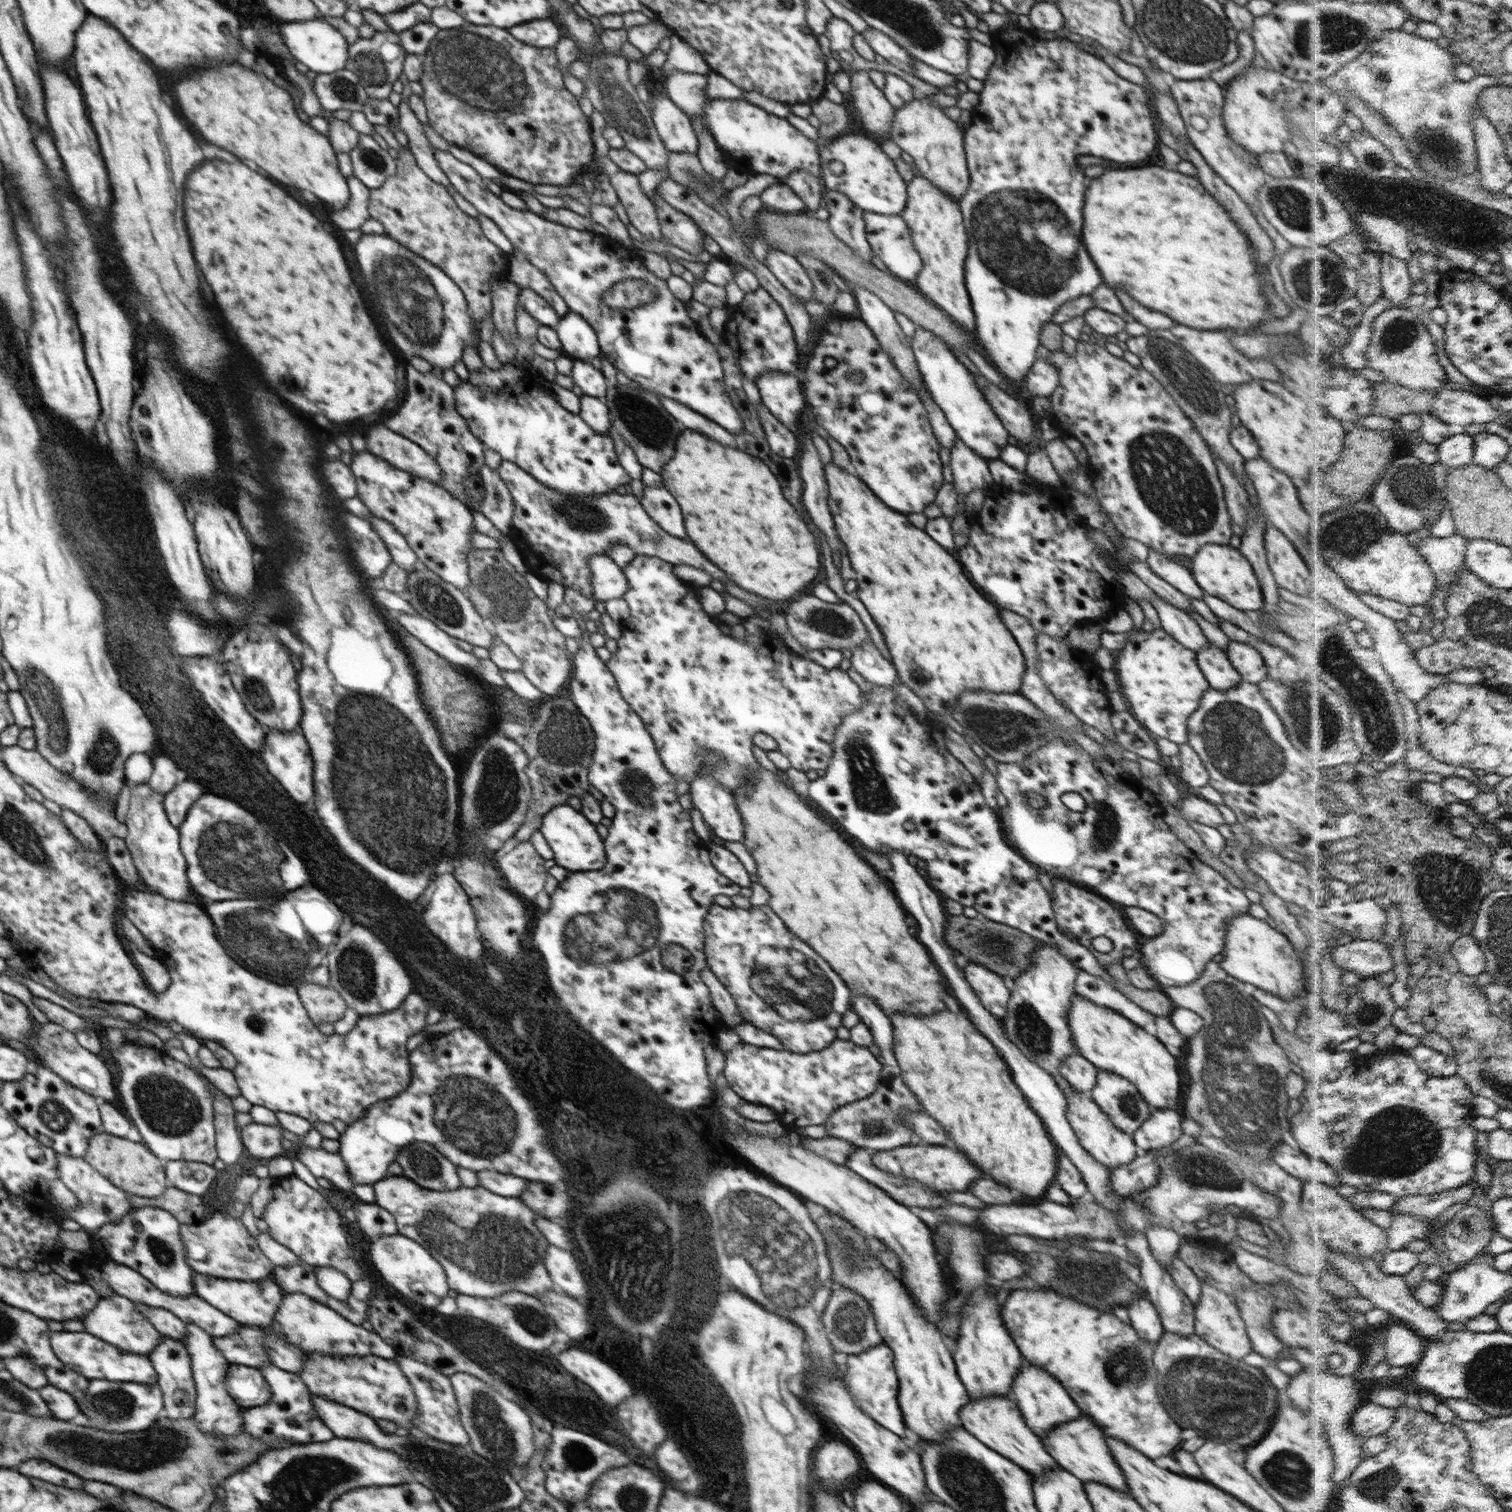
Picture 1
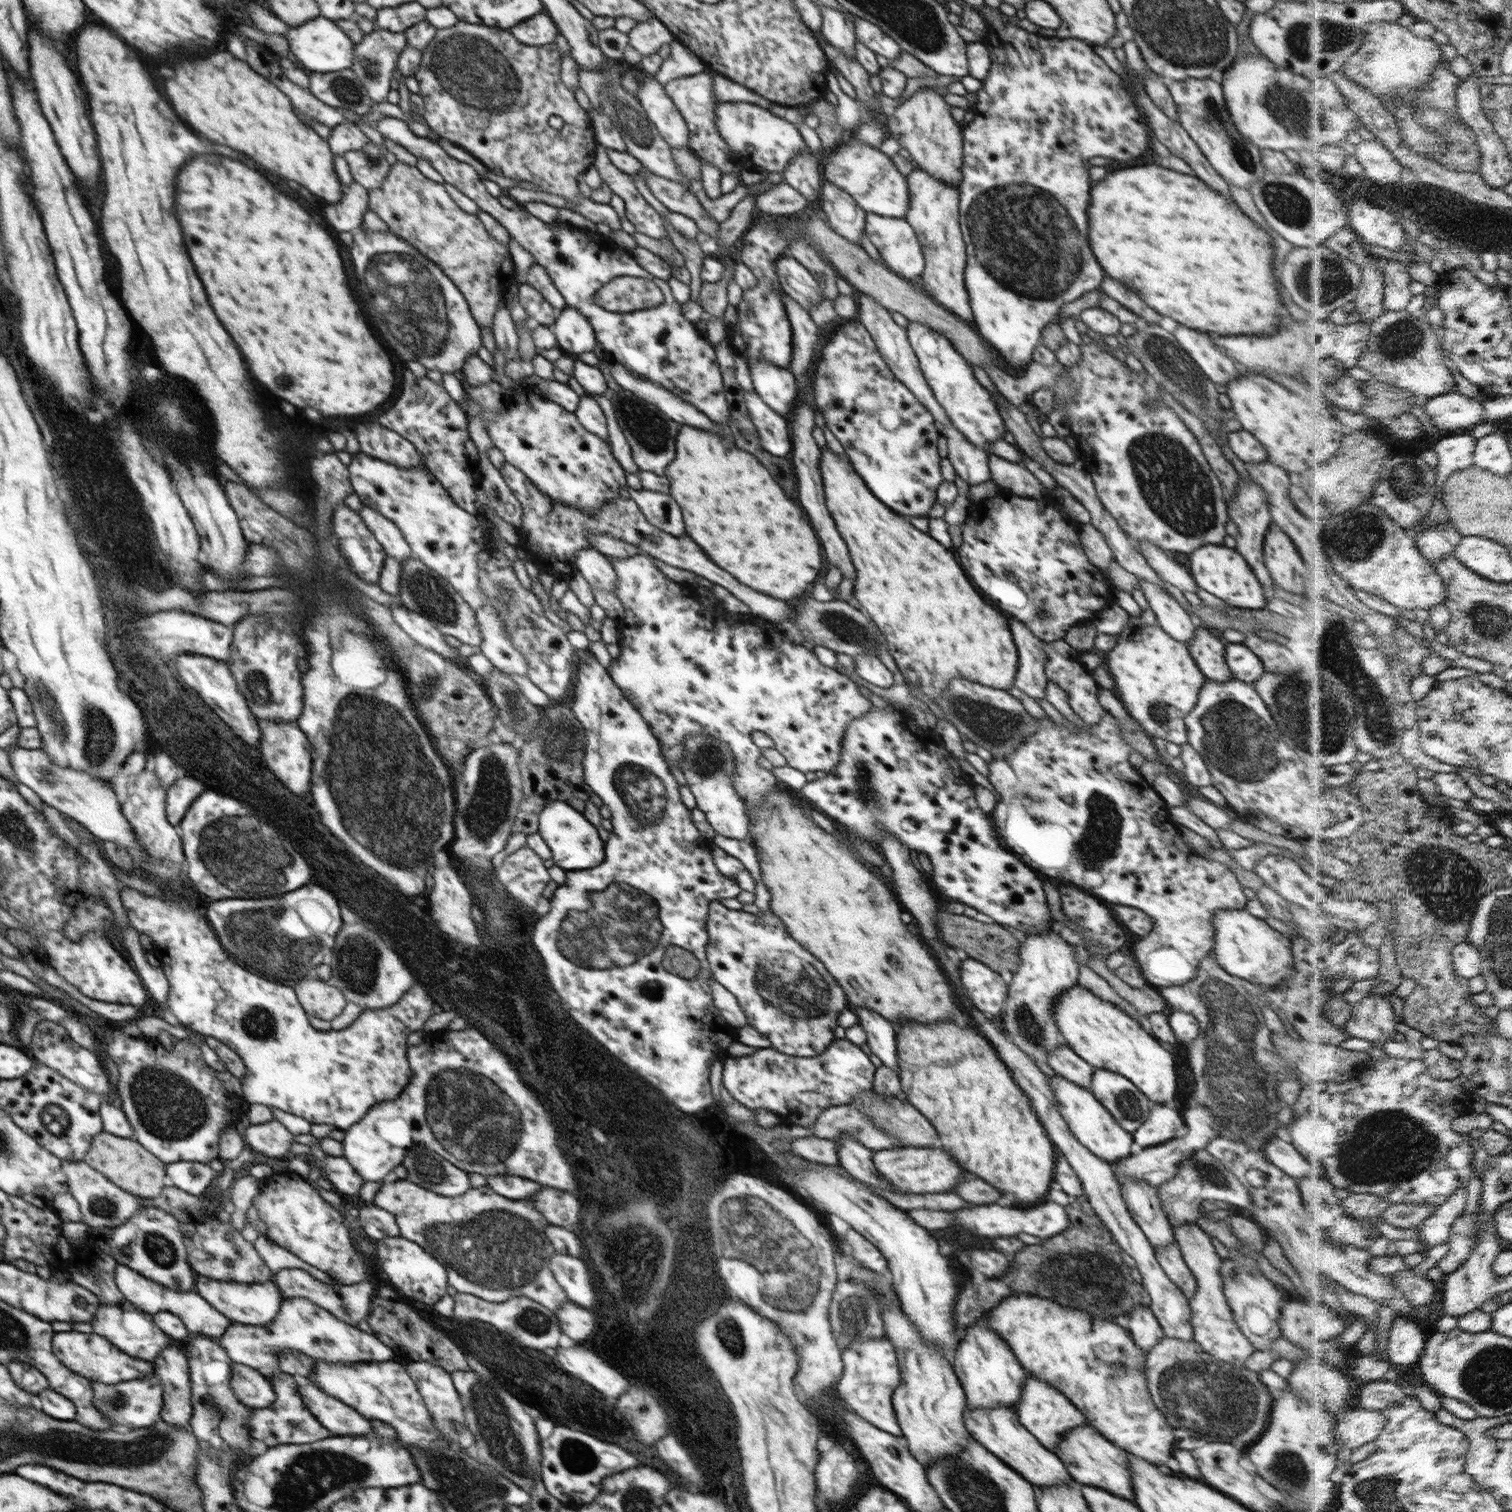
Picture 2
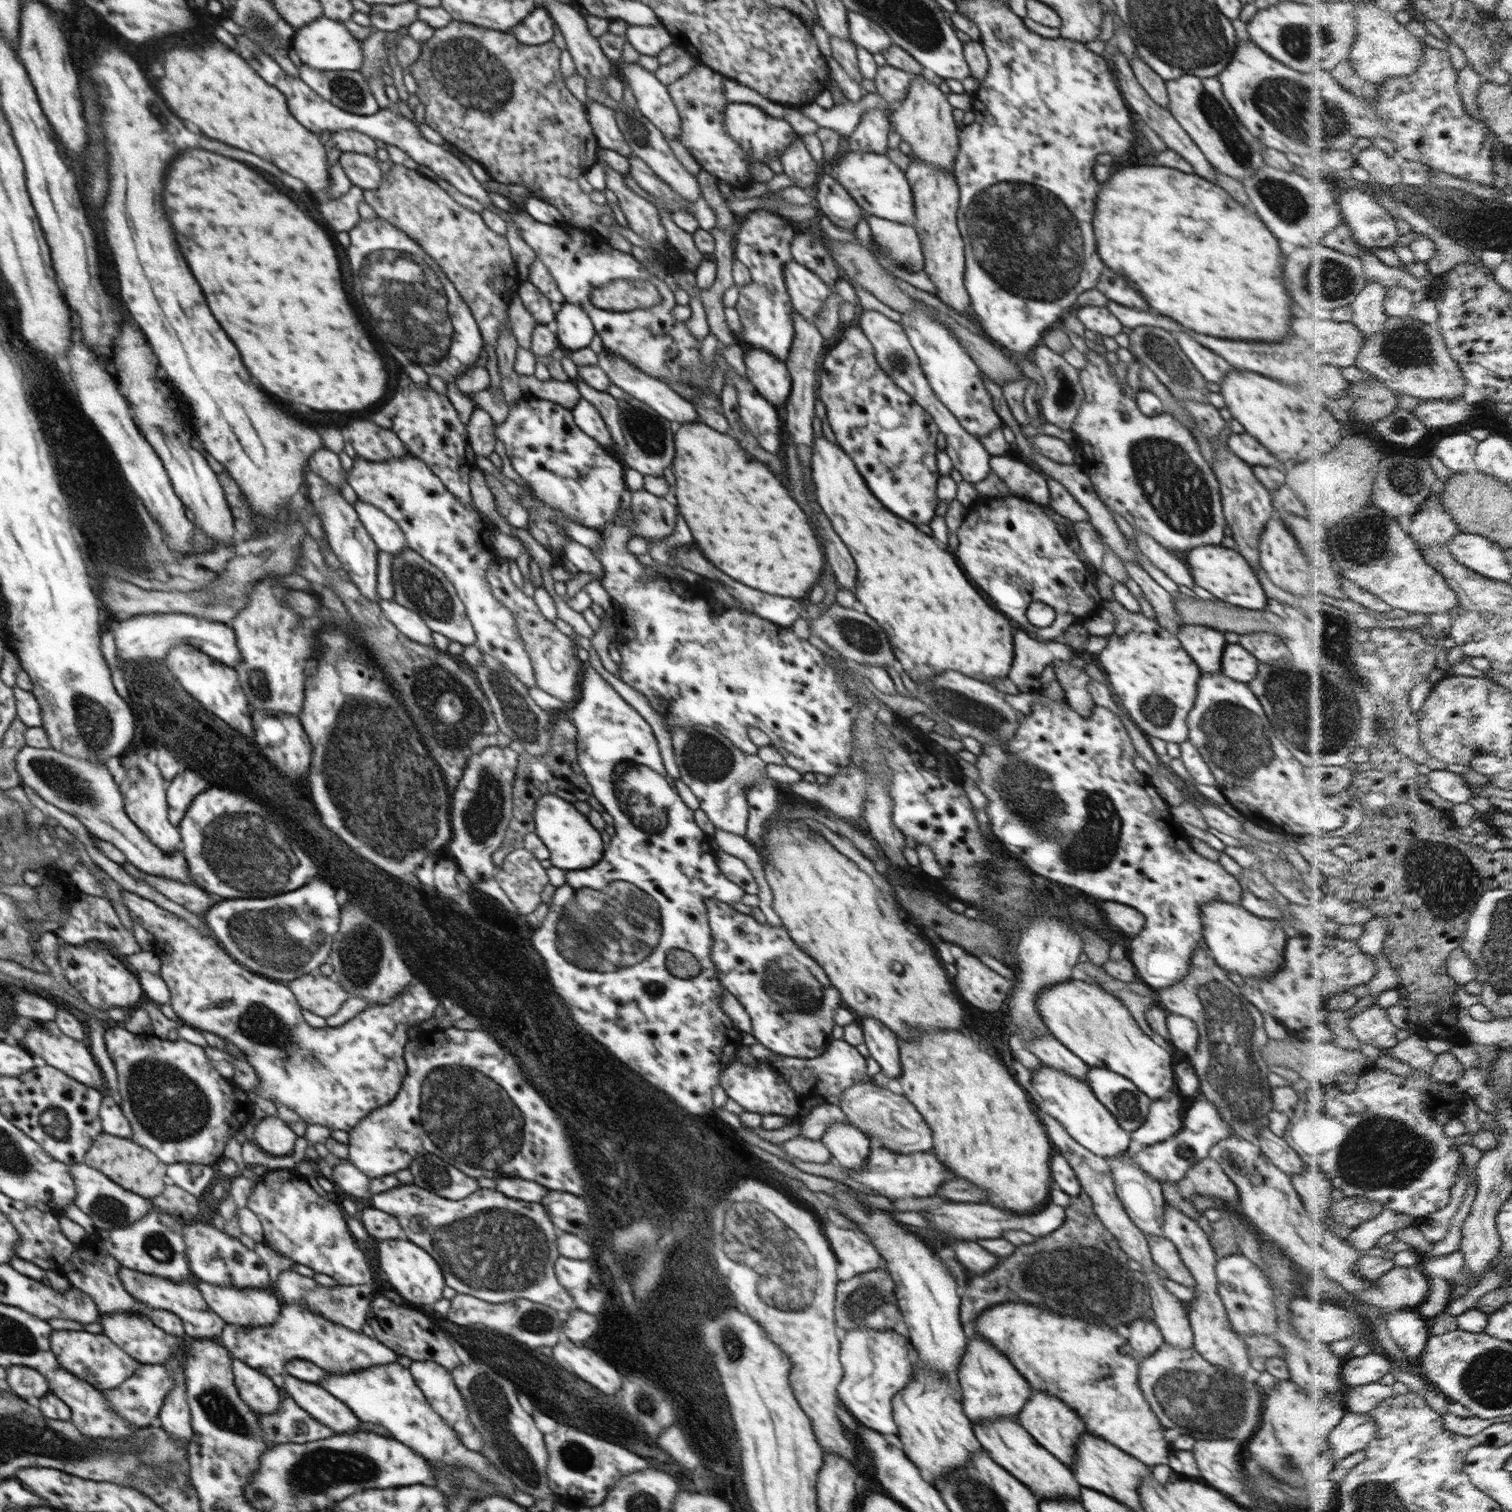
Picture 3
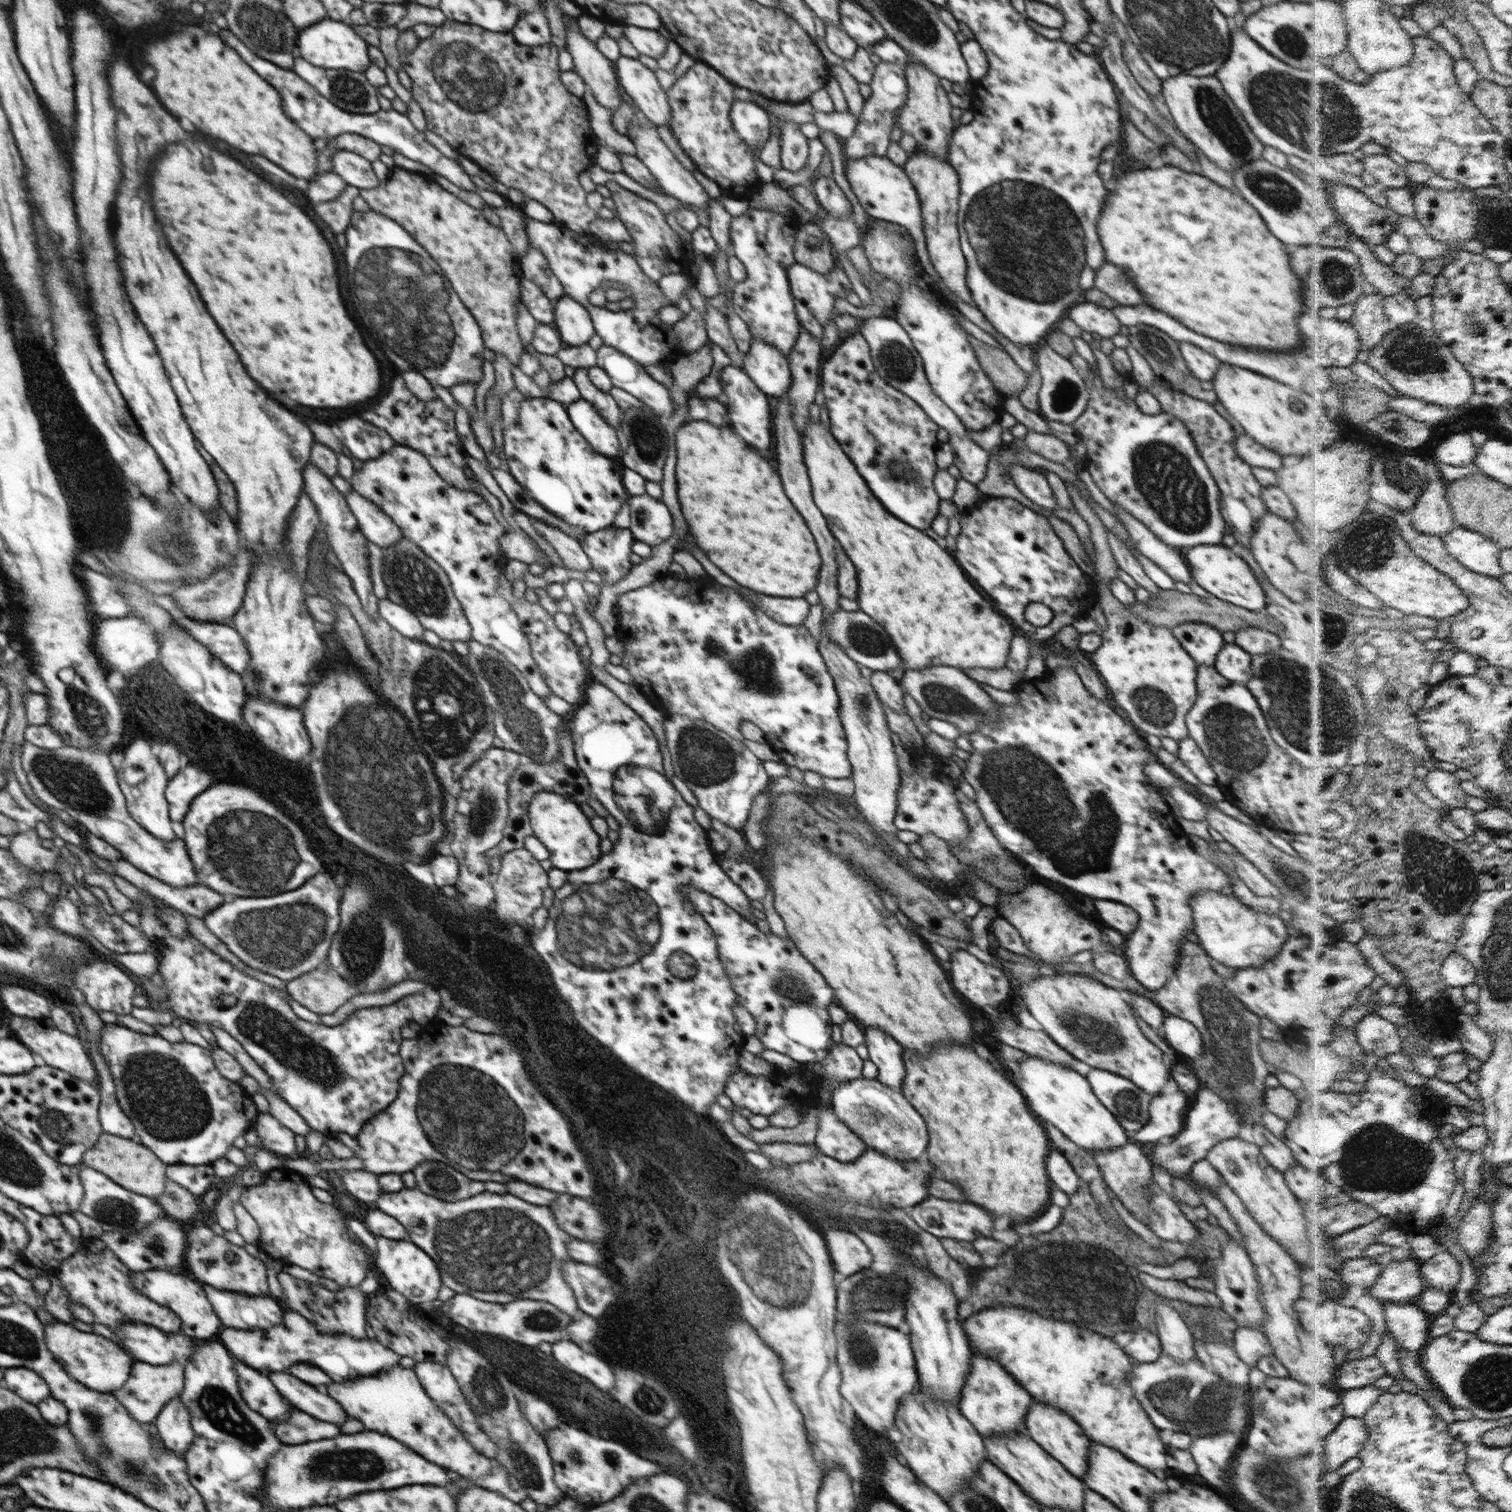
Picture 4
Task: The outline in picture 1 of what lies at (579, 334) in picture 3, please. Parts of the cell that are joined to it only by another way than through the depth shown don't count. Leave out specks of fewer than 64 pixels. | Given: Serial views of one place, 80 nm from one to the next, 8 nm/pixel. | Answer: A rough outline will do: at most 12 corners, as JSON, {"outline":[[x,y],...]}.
{"outline":[[568,312],[557,329],[562,355],[602,355],[596,331]]}

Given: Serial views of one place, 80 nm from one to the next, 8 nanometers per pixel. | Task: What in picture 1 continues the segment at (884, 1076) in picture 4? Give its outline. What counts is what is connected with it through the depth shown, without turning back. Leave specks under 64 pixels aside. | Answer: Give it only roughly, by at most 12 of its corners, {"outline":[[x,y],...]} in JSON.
{"outline":[[852,996],[854,1012],[870,1028],[880,1061],[894,1066],[894,1030],[868,996]]}

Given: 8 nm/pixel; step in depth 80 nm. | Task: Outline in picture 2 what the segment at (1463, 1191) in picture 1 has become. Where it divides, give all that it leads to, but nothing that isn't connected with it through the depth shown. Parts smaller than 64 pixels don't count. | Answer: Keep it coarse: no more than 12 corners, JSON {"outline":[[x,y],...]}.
{"outline":[[1393,1204],[1383,1221],[1398,1228],[1419,1228],[1436,1205]]}

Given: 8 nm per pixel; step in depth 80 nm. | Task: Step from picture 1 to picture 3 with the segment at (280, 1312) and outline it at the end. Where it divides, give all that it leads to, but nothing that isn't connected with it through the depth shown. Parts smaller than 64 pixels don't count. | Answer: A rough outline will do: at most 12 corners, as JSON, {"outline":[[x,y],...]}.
{"outline":[[282,1302],[264,1327],[227,1324],[236,1360],[278,1380],[293,1358],[326,1373],[396,1363],[364,1333]]}

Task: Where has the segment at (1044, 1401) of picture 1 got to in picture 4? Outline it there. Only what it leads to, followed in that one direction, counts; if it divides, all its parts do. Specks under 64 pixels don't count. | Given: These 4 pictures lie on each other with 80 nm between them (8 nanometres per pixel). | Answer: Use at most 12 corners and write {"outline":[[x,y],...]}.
{"outline":[[1034,1402],[1026,1432],[1084,1480],[1090,1440],[1056,1406]]}

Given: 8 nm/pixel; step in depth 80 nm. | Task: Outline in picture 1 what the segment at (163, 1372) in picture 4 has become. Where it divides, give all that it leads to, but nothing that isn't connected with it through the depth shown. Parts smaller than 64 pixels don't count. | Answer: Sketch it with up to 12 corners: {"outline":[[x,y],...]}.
{"outline":[[98,1379],[77,1404],[88,1426],[145,1431],[163,1415],[157,1384]]}

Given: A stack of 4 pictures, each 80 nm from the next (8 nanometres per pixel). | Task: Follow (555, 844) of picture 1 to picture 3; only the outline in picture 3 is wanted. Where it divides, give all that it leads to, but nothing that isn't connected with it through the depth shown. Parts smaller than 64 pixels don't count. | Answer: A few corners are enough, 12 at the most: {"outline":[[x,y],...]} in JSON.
{"outline":[[562,797],[534,809],[535,833],[563,871],[594,866],[602,836]]}

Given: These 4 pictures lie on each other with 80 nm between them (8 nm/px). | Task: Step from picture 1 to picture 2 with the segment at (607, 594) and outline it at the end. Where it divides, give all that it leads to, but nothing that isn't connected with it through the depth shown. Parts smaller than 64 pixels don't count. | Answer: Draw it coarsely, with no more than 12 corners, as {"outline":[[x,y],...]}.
{"outline":[[592,548],[574,562],[592,589],[615,593],[618,576],[604,554]]}

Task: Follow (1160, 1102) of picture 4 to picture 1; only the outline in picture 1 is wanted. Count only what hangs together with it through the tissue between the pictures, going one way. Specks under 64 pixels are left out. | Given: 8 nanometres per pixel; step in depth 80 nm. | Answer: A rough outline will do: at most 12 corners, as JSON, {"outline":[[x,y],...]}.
{"outline":[[1181,1110],[1151,1113],[1134,1132],[1134,1145],[1158,1150],[1183,1140]]}

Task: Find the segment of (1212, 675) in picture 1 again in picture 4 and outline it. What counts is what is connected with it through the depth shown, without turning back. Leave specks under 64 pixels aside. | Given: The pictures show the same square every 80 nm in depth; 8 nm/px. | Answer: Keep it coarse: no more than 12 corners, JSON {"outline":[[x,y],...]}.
{"outline":[[1203,622],[1171,633],[1198,664],[1214,667],[1222,633]]}

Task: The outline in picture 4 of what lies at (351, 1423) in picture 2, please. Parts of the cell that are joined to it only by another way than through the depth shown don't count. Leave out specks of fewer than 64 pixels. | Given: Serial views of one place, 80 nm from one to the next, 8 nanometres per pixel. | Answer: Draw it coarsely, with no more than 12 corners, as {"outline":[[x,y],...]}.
{"outline":[[288,1372],[270,1380],[298,1410],[337,1427],[348,1420],[326,1390]]}

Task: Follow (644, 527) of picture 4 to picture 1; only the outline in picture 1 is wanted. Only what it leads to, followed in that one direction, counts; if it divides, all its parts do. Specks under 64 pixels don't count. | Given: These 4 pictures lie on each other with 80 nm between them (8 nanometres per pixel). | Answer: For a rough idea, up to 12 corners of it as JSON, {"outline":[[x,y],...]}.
{"outline":[[644,485],[638,499],[666,532],[686,538],[676,500],[660,486]]}

